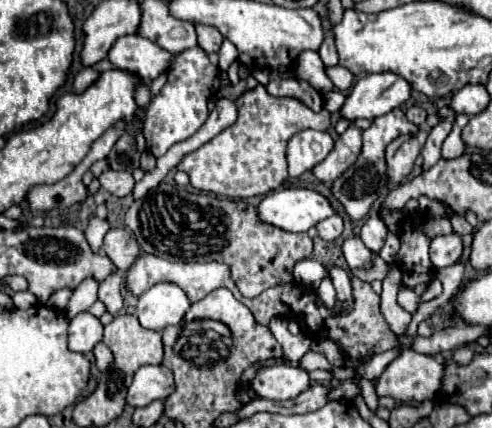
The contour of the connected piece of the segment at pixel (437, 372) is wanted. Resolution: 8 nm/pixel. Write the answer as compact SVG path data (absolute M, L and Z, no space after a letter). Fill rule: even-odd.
M404 336L400 342L404 342L404 352L392 360L386 370L382 372L382 376L378 378L378 384L376 384L376 392L378 396L390 396L398 402L408 402L408 400L414 400L418 404L430 400L430 402L436 402L438 400L438 392L440 392L440 386L442 386L442 376L444 376L444 364L440 364L434 356L428 356L428 354L418 354L410 348L410 336Z

